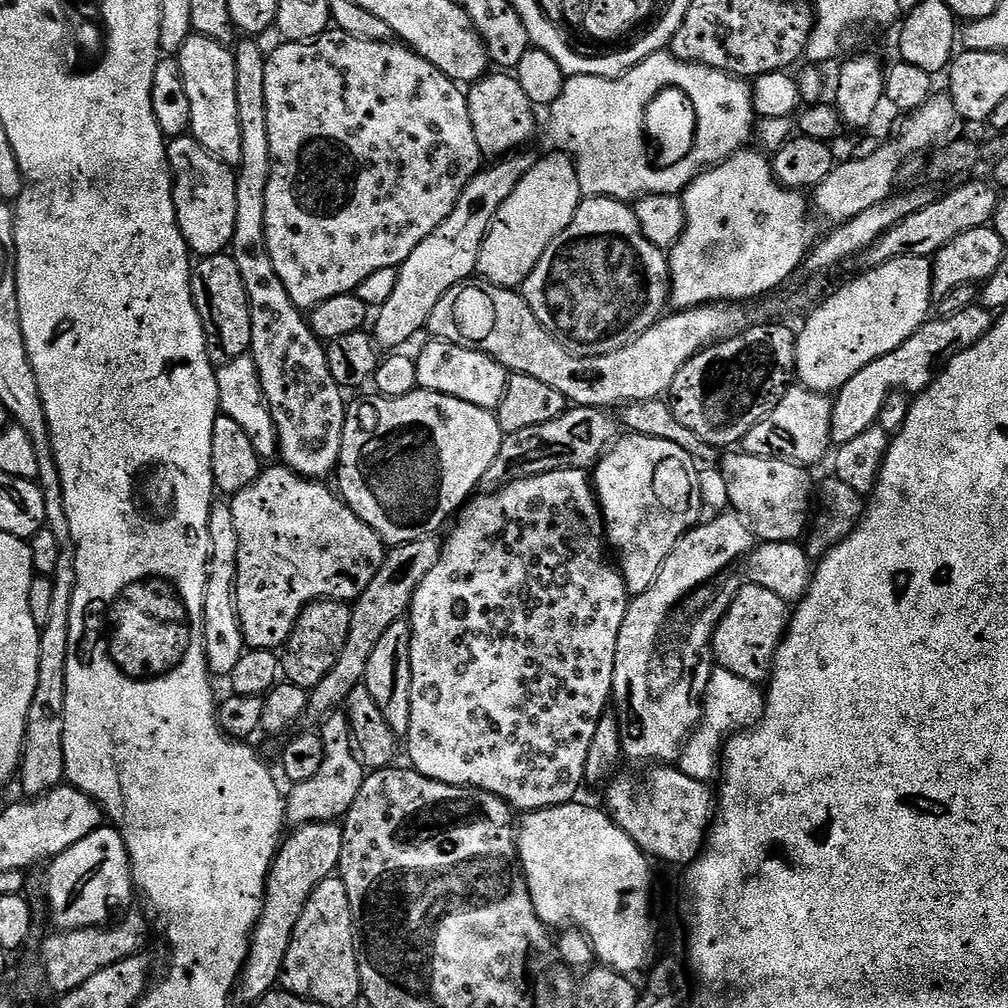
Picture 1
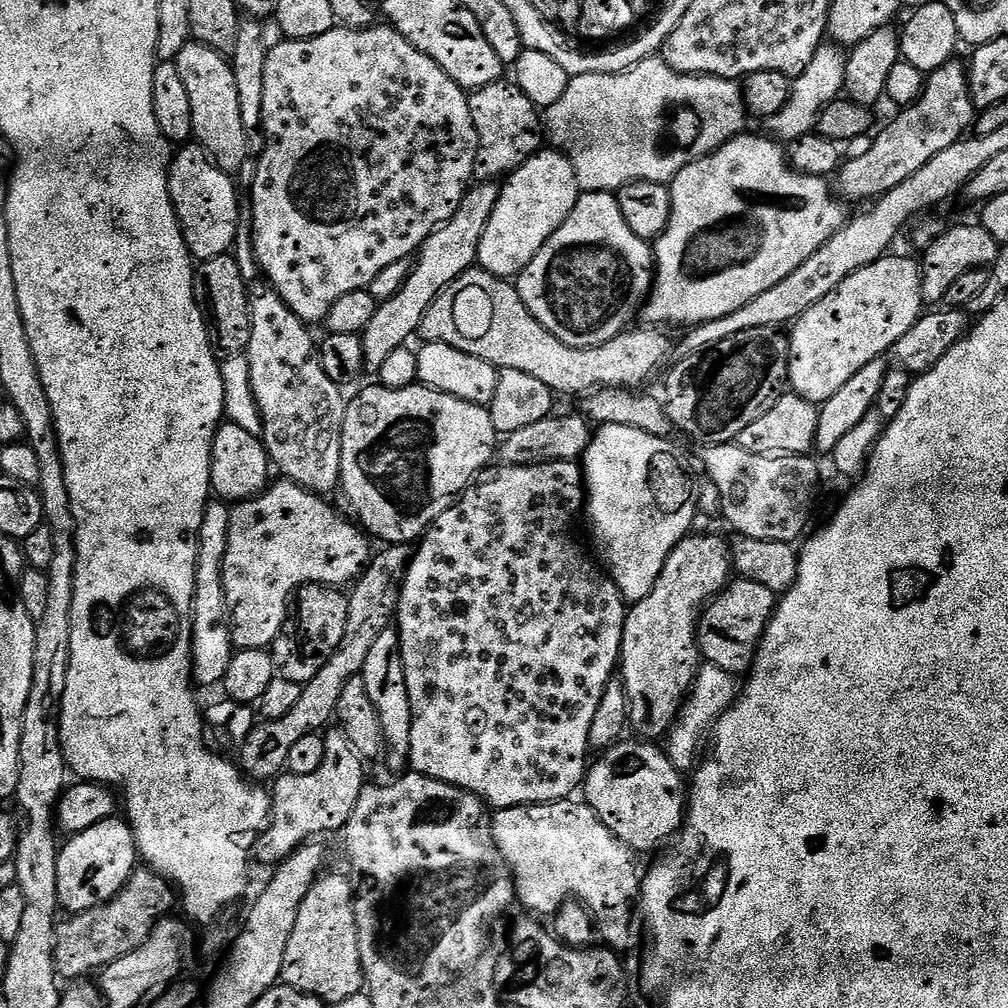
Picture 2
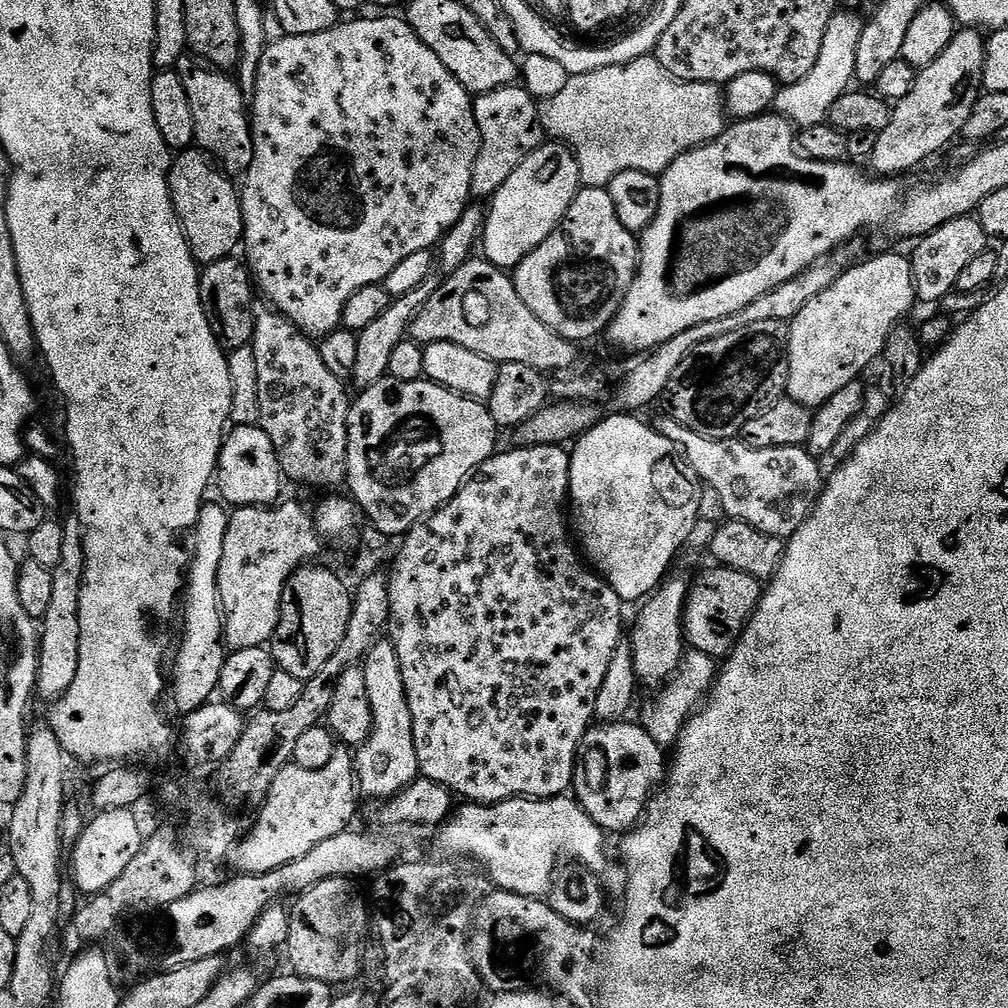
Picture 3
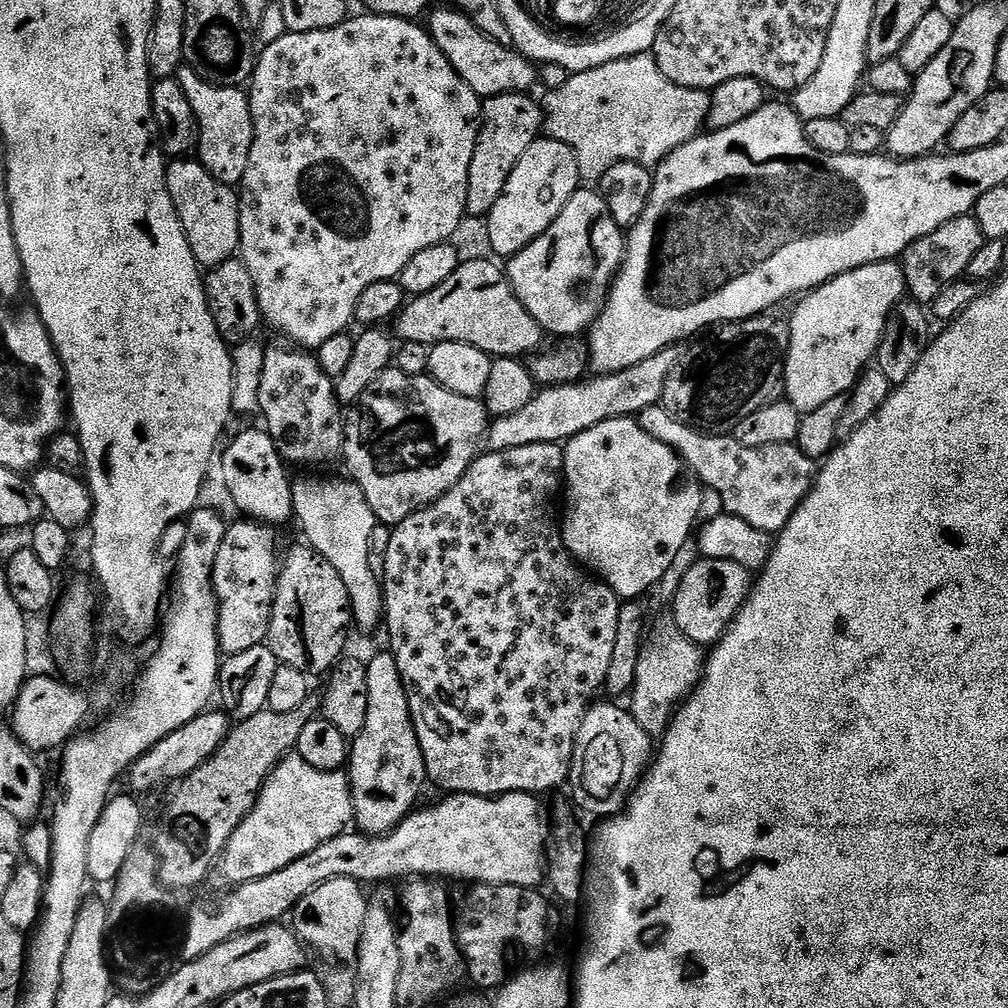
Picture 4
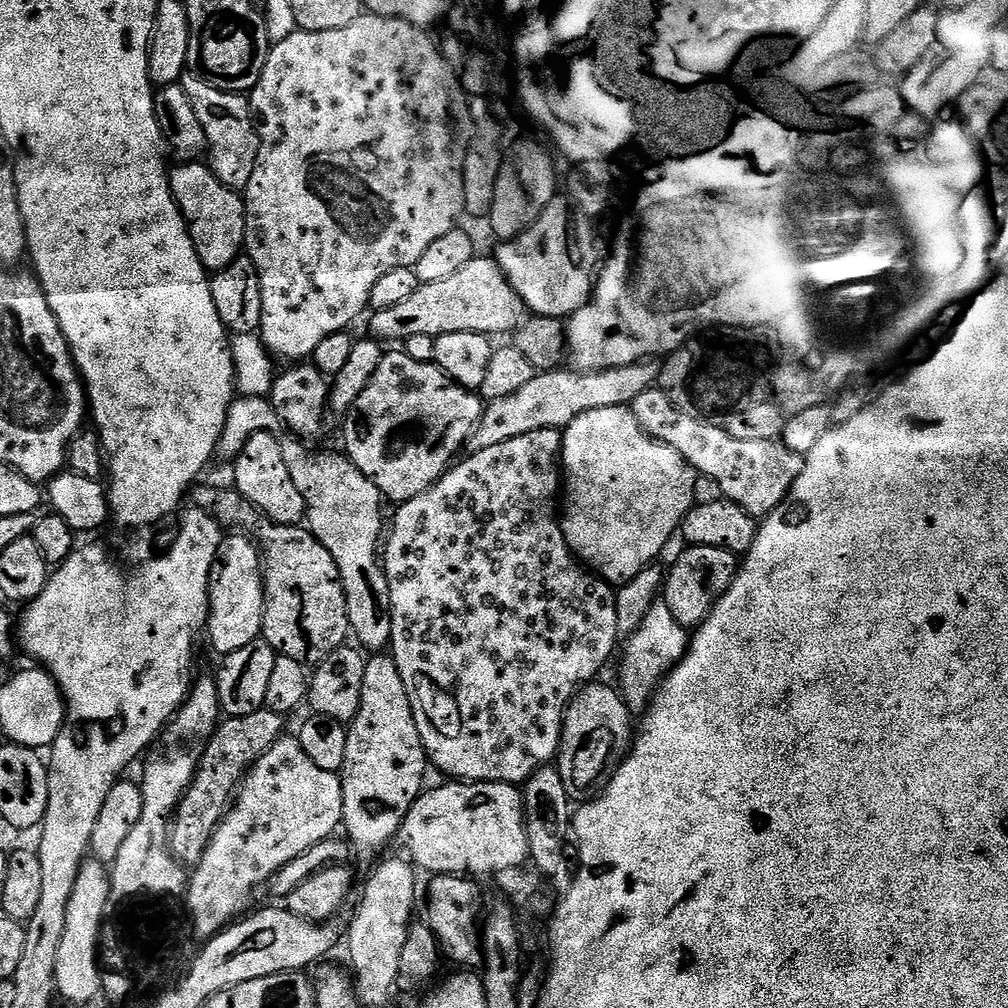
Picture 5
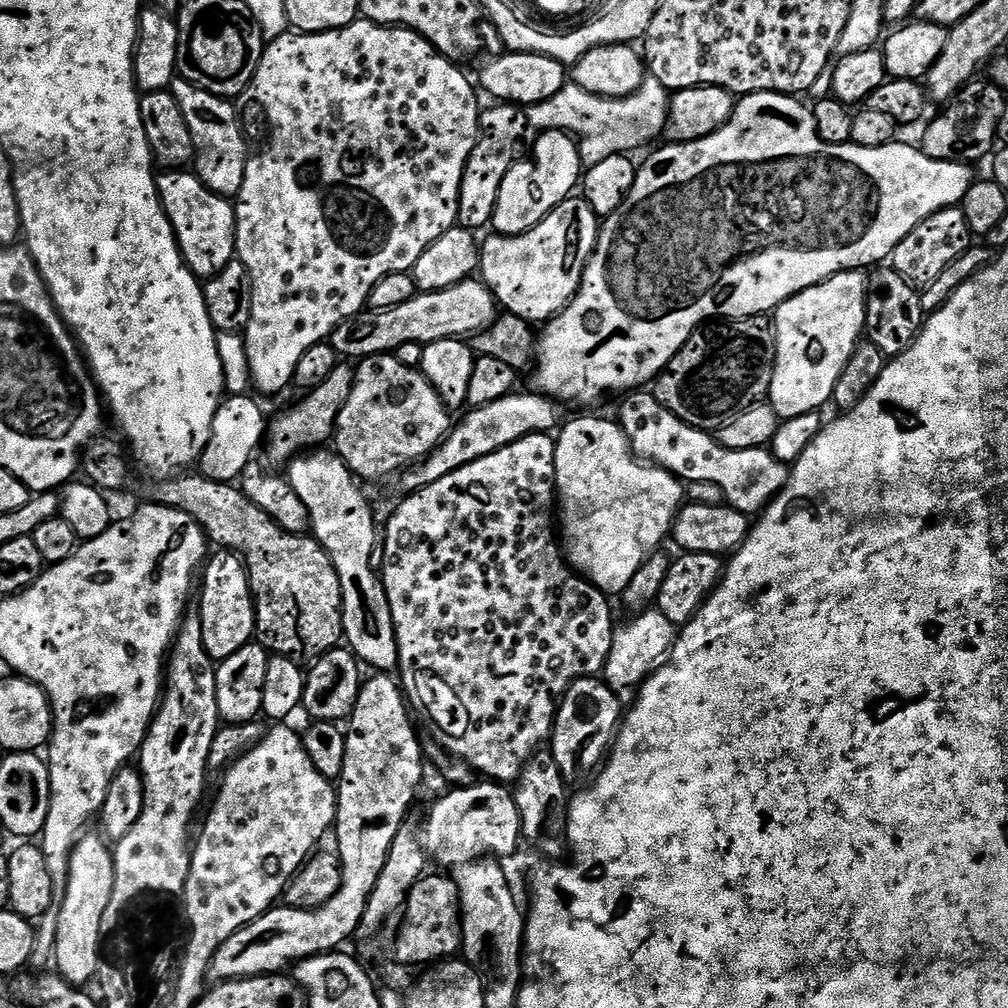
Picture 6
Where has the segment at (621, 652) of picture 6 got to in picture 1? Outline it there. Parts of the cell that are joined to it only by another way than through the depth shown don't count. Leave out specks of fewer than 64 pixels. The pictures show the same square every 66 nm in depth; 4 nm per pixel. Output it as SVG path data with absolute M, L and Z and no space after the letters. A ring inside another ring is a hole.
M713 667L704 695L704 713L680 752L680 772L695 780L711 781L711 776L713 779L717 775L722 763L722 753L728 739L741 730L753 727L764 715L764 697L765 693L757 685L746 682L746 678L738 678L738 674L730 674L730 670L725 668Z

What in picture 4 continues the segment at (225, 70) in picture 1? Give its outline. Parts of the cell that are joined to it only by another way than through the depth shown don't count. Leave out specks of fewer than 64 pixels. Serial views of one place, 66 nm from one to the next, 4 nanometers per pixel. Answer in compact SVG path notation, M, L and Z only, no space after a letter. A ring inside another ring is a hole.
M187 66L181 67L178 79L196 115L200 163L218 182L229 186L243 185L252 145L252 115L248 109L247 95L240 88L209 84L193 68Z

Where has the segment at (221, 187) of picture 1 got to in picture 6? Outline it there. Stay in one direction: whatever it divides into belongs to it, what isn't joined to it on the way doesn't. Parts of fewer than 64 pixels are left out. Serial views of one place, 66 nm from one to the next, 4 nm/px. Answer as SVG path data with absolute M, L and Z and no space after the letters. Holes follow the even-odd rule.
M192 170L161 171L156 177L156 188L188 269L198 278L217 276L236 254L233 201L210 191Z

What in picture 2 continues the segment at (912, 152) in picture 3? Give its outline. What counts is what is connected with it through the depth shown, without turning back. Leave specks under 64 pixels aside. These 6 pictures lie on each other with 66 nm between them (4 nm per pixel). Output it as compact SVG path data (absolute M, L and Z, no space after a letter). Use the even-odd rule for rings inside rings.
M955 62L943 64L937 72L931 73L927 77L923 95L914 103L907 105L901 112L904 113L881 136L879 134L875 137L875 143L862 158L845 159L841 163L838 169L838 177L840 176L838 192L841 197L860 198L868 200L867 202L875 201L926 166L940 151L946 150L948 146L952 146L962 139L966 132L964 128L971 129L974 124L974 105L969 92L968 73L965 65L963 63L962 65L955 64Z

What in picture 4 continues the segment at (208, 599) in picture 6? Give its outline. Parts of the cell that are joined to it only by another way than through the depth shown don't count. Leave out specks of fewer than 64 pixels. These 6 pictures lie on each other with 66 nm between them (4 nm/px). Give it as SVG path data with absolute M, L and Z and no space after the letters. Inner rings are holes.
M244 518L241 521L241 524L229 523L225 527L222 546L218 546L218 558L214 558L212 585L216 591L218 610L218 642L225 657L242 654L242 650L250 650L267 641L272 617L272 599L276 593L276 578L281 565L278 556L276 560L277 529L251 518Z

